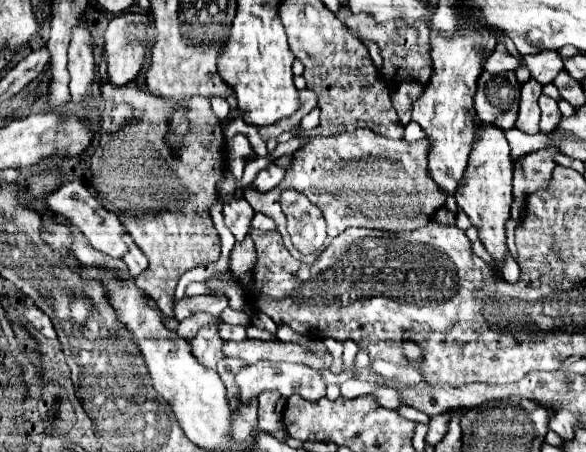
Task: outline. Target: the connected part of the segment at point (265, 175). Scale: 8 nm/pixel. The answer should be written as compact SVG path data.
M271 163L263 171L259 171L259 175L253 181L253 187L261 189L261 191L269 191L269 189L277 187L283 181L283 177L285 177L285 167L277 165L277 163Z

